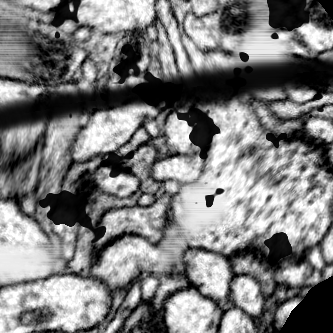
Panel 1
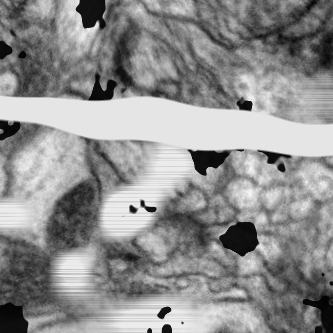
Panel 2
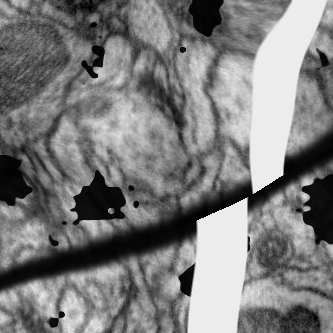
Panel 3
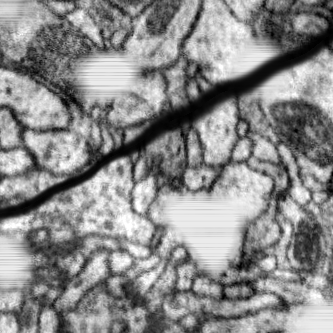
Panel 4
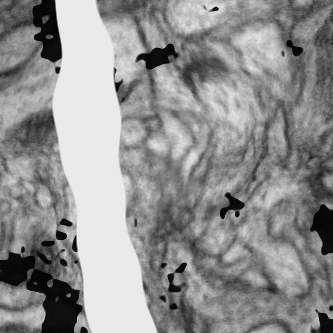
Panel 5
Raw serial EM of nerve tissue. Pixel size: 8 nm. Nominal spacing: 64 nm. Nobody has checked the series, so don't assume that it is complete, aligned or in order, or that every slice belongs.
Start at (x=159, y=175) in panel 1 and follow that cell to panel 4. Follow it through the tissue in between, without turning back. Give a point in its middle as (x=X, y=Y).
(x=143, y=193)

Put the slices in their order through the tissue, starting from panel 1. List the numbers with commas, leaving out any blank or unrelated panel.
1, 4, 2, 5, 3

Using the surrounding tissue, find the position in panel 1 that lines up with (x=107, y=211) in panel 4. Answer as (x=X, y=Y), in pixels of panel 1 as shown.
(x=233, y=173)

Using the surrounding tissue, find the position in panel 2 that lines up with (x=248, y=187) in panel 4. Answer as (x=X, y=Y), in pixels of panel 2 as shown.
(x=158, y=234)

